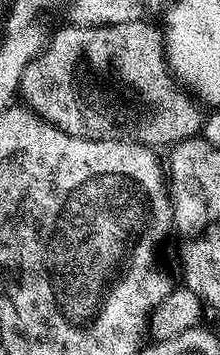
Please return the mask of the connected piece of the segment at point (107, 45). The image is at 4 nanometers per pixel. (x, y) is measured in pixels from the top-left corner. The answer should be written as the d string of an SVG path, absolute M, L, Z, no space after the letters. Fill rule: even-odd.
M144 20L112 26L67 24L64 30L56 34L54 31L48 37L43 53L27 65L23 79L19 81L22 101L46 122L52 122L67 134L76 134L79 138L104 138L167 148L196 137L203 129L204 111L199 111L200 103L182 85L175 86L176 79L169 69L164 31L149 23Z

